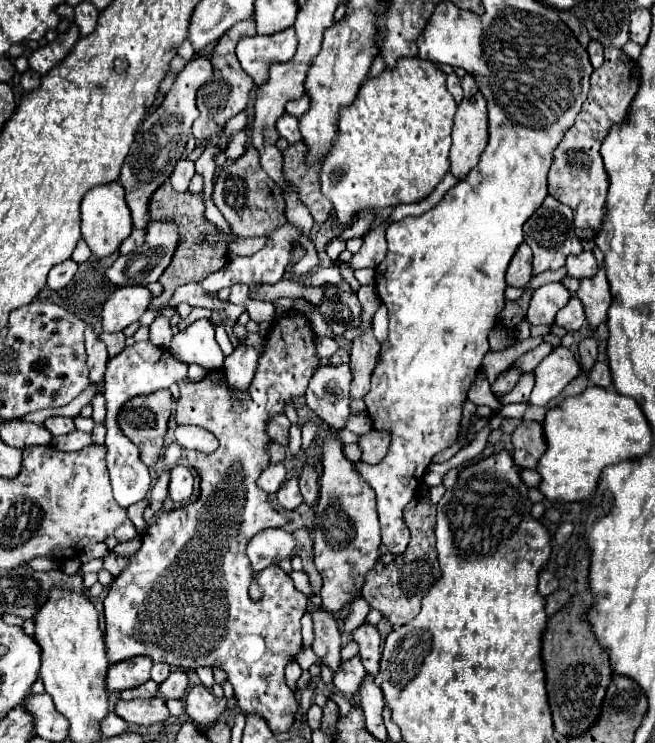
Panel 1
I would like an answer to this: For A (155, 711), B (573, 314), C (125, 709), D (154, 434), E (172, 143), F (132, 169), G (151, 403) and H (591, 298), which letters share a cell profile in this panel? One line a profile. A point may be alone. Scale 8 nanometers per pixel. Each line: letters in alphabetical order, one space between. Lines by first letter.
A C
B
D G
E F
H

